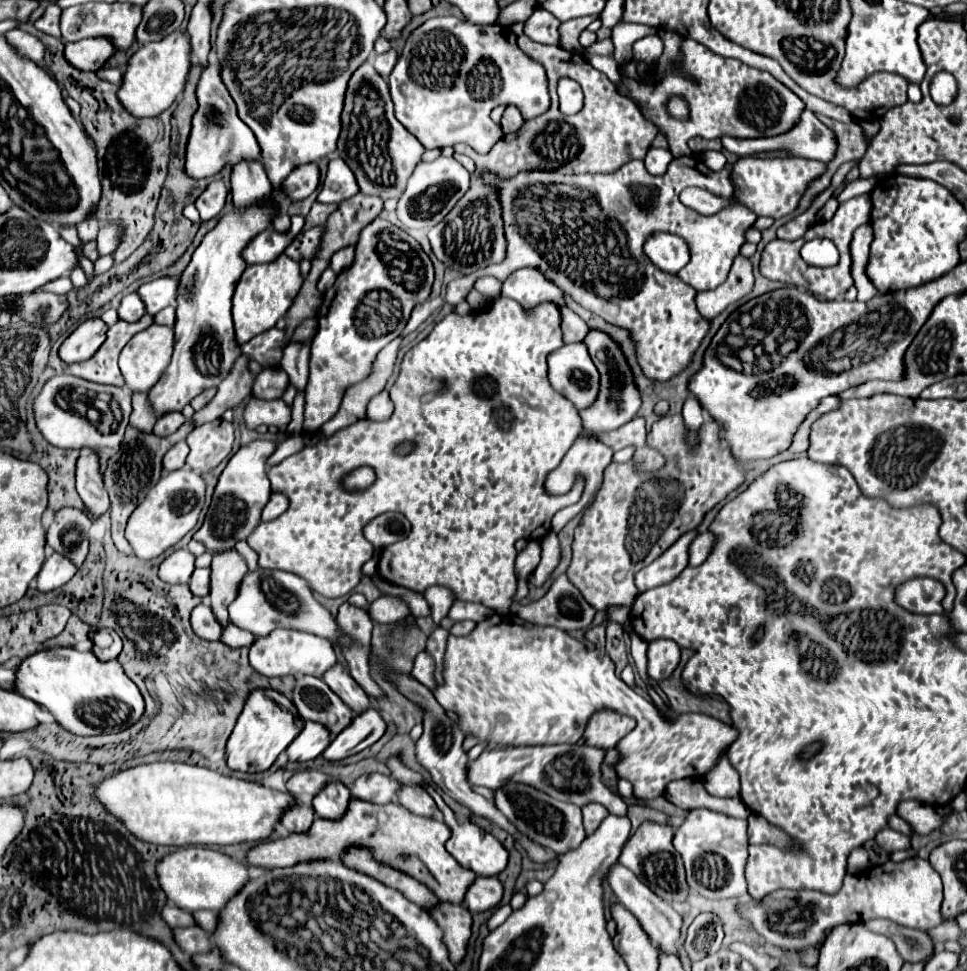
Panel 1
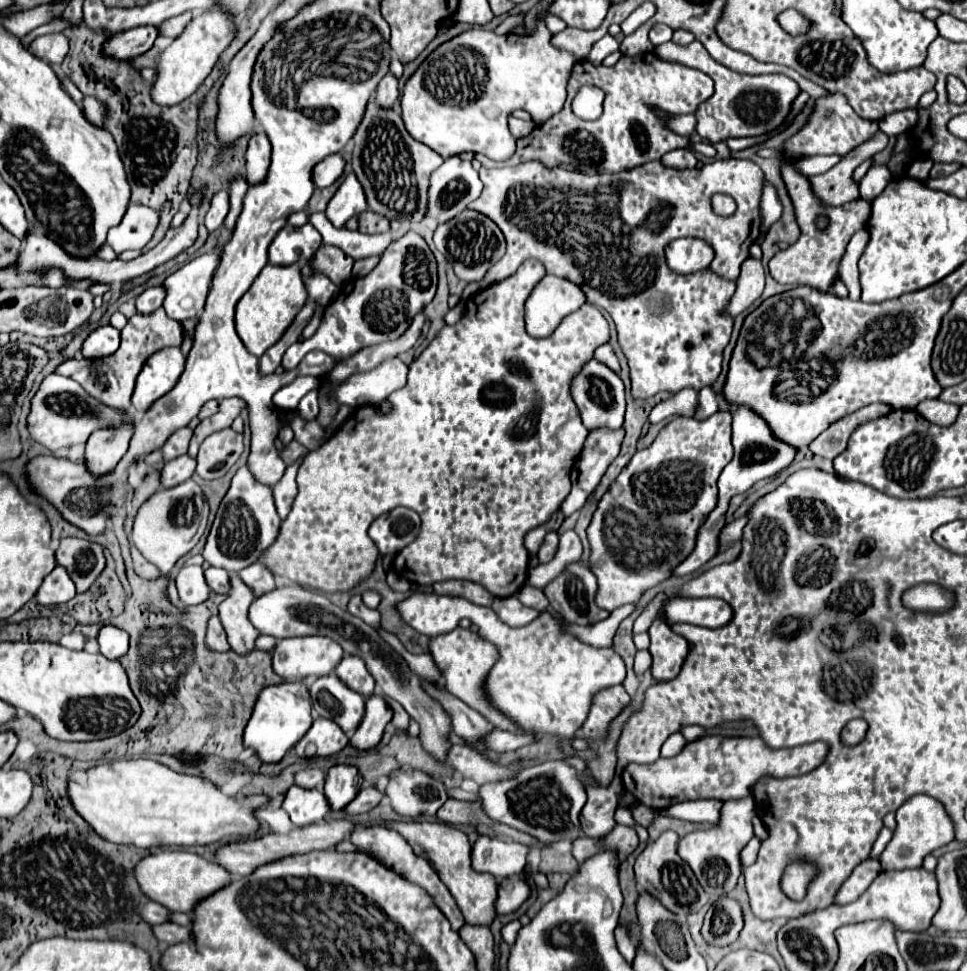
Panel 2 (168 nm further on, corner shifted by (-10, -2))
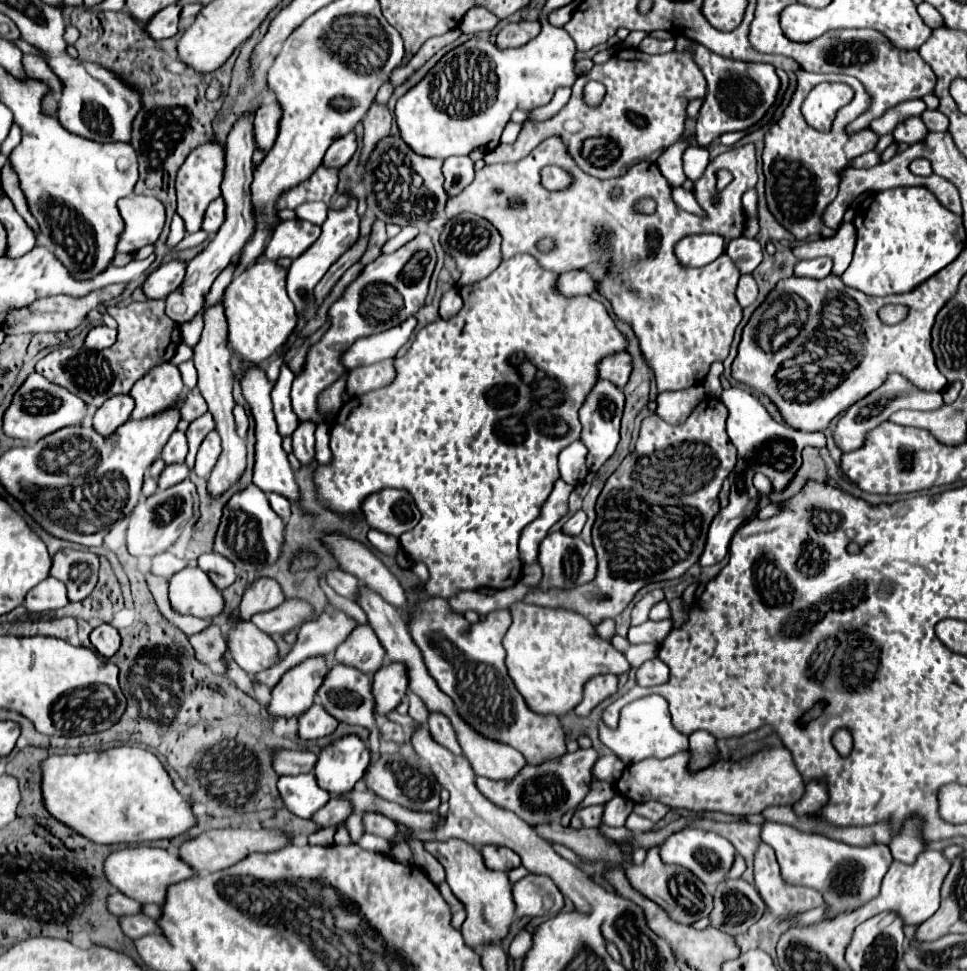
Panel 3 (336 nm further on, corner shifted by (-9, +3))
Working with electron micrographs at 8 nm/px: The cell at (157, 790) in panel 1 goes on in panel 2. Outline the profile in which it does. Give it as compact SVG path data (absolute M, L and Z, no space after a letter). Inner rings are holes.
M151 759L113 761L89 767L87 779L77 783L69 779L69 799L75 811L93 827L93 831L111 841L135 847L189 847L209 845L221 839L247 839L259 827L253 811L267 803L265 795L253 795L237 801L221 793L207 779L181 775Z

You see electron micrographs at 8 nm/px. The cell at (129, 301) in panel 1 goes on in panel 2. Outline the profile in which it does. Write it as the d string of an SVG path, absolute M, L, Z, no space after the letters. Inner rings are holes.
M163 285L149 287L149 289L145 289L145 291L137 297L137 311L147 315L147 313L159 309L161 303L163 303L163 299L165 299L165 287L163 287Z

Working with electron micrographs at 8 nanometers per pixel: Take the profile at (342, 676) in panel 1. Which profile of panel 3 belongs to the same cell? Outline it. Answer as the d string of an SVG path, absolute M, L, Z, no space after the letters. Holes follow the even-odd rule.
M356 626L356 630L338 646L334 654L336 662L362 670L364 674L376 674L384 662L384 650L370 626Z

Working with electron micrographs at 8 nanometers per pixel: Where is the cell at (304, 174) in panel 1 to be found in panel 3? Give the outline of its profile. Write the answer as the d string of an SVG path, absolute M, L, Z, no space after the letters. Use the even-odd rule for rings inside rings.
M350 132L350 134L338 138L336 142L332 142L332 146L324 154L322 166L340 170L342 166L346 166L350 162L354 152L356 152L356 136L354 136L354 132Z

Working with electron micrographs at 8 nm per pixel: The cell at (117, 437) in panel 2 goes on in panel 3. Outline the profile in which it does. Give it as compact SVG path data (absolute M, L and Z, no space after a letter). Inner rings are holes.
M124 394L122 398L110 398L110 402L104 402L92 420L92 426L98 434L102 434L104 438L110 438L122 424L126 424L130 420L134 408L134 400Z

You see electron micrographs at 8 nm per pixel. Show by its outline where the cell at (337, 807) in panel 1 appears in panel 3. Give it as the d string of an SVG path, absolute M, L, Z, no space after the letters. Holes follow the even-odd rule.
M346 736L320 752L314 774L320 788L332 796L342 796L348 794L364 776L368 764L368 748L360 742L360 738Z

